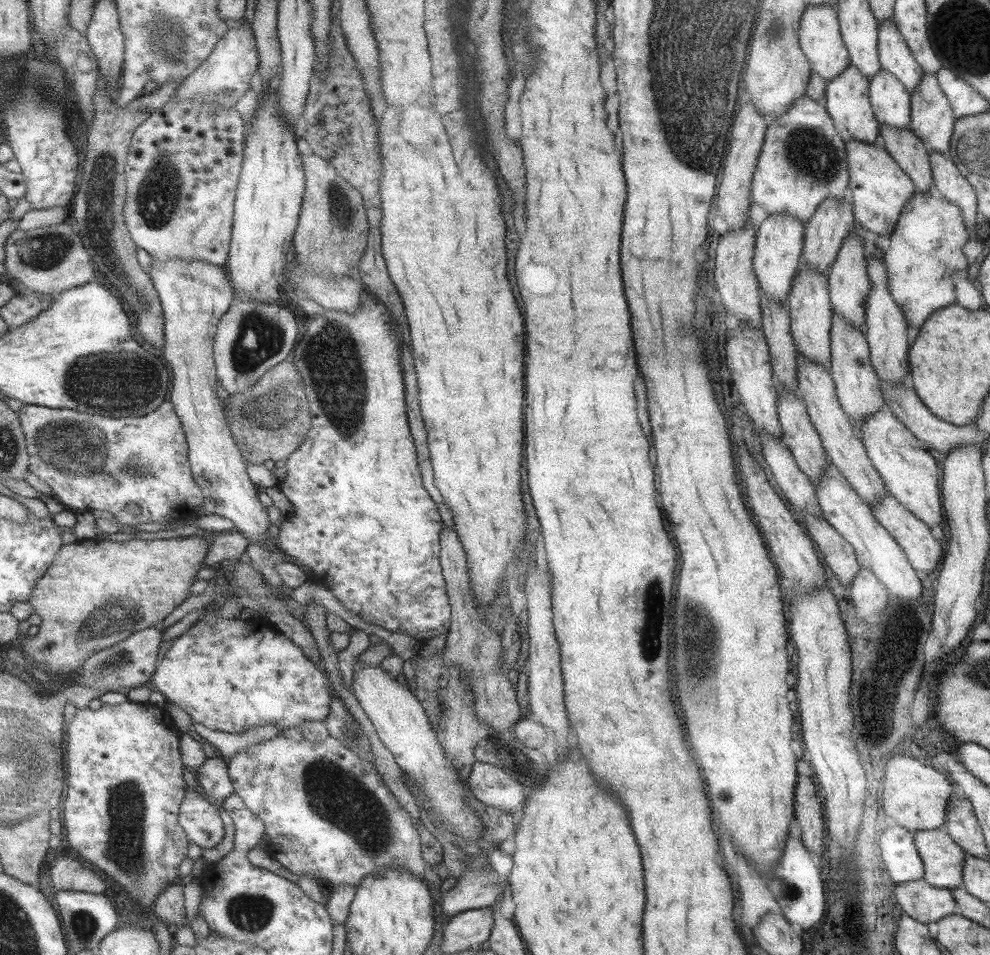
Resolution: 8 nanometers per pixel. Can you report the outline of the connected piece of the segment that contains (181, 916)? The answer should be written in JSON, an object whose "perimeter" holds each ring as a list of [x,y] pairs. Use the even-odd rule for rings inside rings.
{"perimeter":[[[179,881],[162,891],[162,895],[160,895],[155,906],[154,916],[171,927],[172,930],[189,923],[186,914],[184,884]]]}

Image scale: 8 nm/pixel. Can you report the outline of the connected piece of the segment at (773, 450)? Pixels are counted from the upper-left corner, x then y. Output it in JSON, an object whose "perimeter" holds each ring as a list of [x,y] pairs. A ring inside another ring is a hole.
{"perimeter":[[[761,431],[759,434],[764,457],[782,490],[782,496],[796,512],[808,512],[822,518],[815,485],[800,471],[791,450],[782,444],[782,438],[774,438],[772,434]]]}

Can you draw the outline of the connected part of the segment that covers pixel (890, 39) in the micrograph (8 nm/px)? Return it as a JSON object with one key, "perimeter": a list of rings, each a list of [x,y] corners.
{"perimeter":[[[892,18],[879,22],[879,61],[881,68],[896,76],[908,92],[912,92],[924,76],[924,69],[918,64],[906,45],[901,32]]]}

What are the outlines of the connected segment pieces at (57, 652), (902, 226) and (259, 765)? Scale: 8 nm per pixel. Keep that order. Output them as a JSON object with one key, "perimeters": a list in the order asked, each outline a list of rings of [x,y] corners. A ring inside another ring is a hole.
{"perimeters":[[[[200,532],[185,539],[114,542],[96,538],[67,544],[56,556],[46,576],[36,584],[32,604],[43,619],[42,630],[35,637],[28,636],[22,641],[22,652],[49,674],[73,674],[100,651],[128,640],[137,632],[160,626],[191,598],[190,588],[198,580],[196,576],[200,569],[204,568],[204,559],[210,554],[211,539],[210,533]]],[[[917,191],[902,208],[890,238],[890,247],[883,254],[888,290],[904,312],[908,324],[921,327],[932,312],[956,302],[952,275],[956,271],[968,270],[970,265],[963,246],[972,237],[956,204],[944,200],[934,191],[930,196],[929,192]]],[[[282,734],[246,747],[229,763],[237,794],[266,822],[268,853],[292,873],[312,875],[322,886],[350,884],[356,890],[368,876],[384,867],[408,869],[426,879],[422,832],[416,827],[414,816],[392,792],[379,768],[336,736],[331,734],[323,742],[313,742],[304,738],[292,740]]]]}

